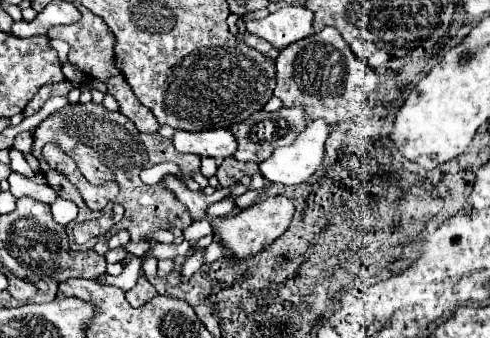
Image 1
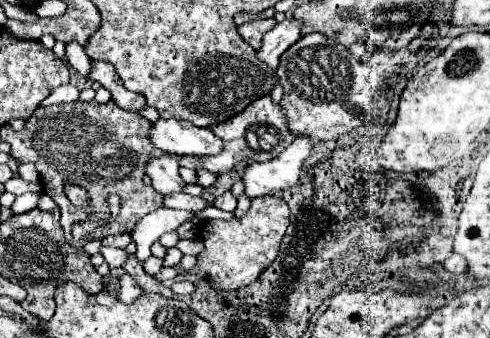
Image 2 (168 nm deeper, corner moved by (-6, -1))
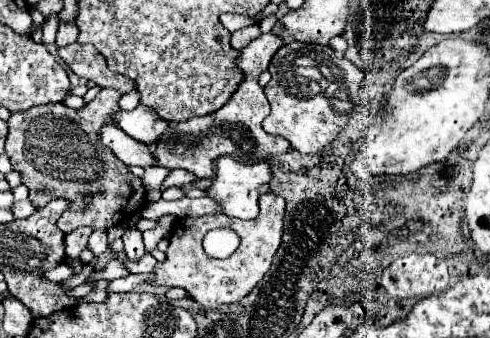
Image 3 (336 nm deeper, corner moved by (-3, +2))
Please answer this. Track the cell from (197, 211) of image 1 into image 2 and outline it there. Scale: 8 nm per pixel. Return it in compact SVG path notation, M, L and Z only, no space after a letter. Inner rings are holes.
M166 155L166 157L160 157L156 161L150 161L150 165L146 165L146 173L152 179L152 187L162 195L184 191L186 183L180 177L178 169L180 169L180 165L178 165L176 155Z

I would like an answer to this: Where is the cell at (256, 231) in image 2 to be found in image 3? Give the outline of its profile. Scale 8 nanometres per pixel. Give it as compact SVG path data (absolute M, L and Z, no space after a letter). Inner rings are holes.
M273 192L259 196L259 216L255 220L237 220L223 214L207 214L199 218L179 218L173 224L169 246L165 250L165 260L157 262L153 268L153 286L179 286L203 308L217 308L223 304L233 304L237 298L247 296L257 282L267 274L271 260L281 244L285 218L285 200ZM213 228L231 228L239 234L241 246L225 260L211 260L201 242L203 236Z

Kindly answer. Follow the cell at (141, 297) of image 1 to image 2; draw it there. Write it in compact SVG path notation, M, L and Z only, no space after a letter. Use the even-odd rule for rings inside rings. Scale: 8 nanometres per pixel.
M128 273L120 277L120 289L118 289L118 299L120 301L134 303L142 293L144 293L144 289L134 281L134 277L130 277Z

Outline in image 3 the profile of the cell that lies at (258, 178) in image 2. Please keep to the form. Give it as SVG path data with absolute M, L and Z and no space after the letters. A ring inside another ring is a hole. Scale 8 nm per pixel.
M223 156L217 160L215 166L215 180L213 184L205 190L205 194L219 206L221 214L231 216L231 218L241 218L241 220L253 220L259 214L259 186L267 184L271 180L271 170L265 162L259 164L241 164L229 156Z

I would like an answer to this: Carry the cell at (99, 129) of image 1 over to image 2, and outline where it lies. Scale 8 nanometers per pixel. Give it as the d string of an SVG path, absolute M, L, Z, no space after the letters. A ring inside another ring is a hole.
M74 101L36 109L36 113L26 121L26 127L22 131L15 131L10 125L4 125L2 141L12 145L12 157L18 163L36 163L36 169L44 183L44 193L50 195L60 207L60 223L66 233L66 241L74 247L82 247L86 241L72 239L72 225L84 221L84 213L66 199L64 181L84 187L90 197L118 195L122 203L122 233L132 233L136 223L146 213L162 207L164 197L142 183L148 161L152 157L164 157L164 151L152 145L150 129L152 123L148 119L140 117L138 113L124 111L112 101L106 105L100 105L98 101Z

